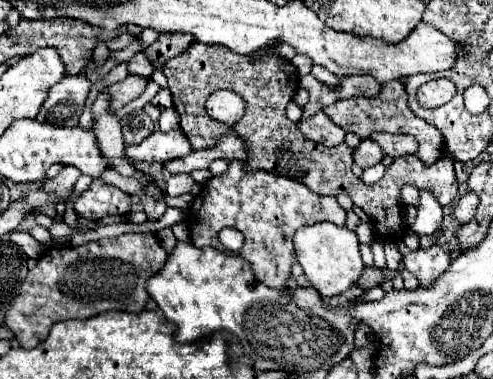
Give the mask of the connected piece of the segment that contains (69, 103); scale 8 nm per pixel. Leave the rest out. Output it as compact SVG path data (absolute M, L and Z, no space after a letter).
M86 74L64 76L64 80L60 80L48 94L36 120L52 126L78 126L90 86L92 82Z

